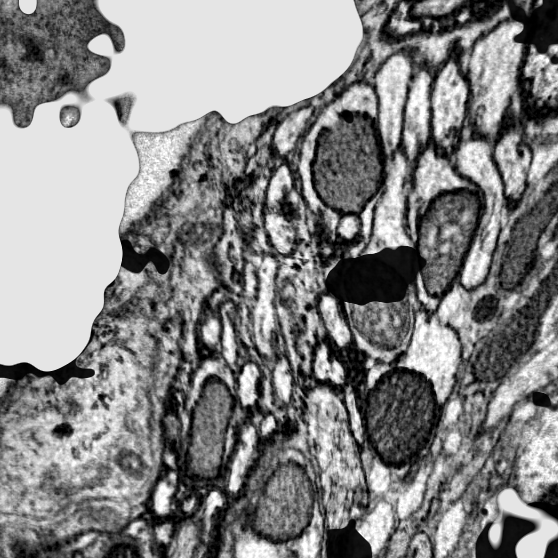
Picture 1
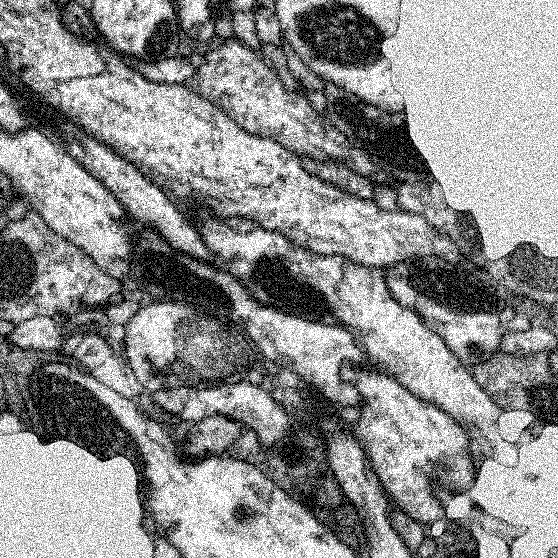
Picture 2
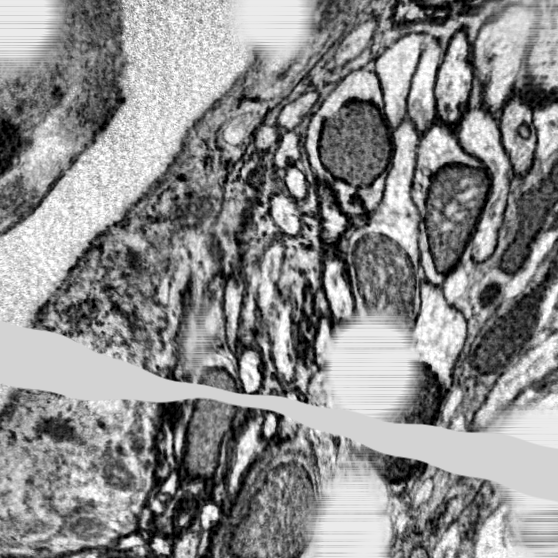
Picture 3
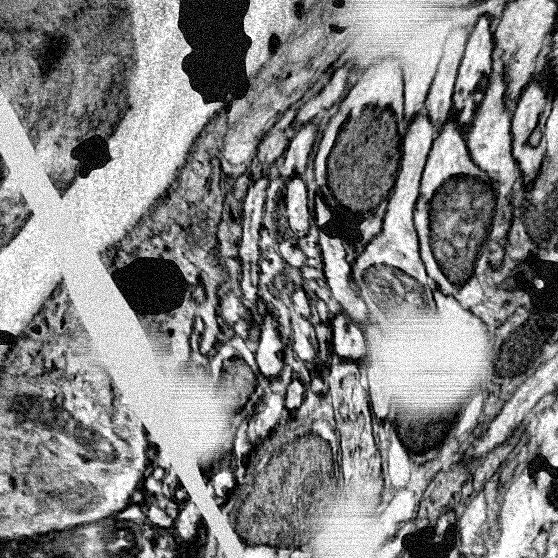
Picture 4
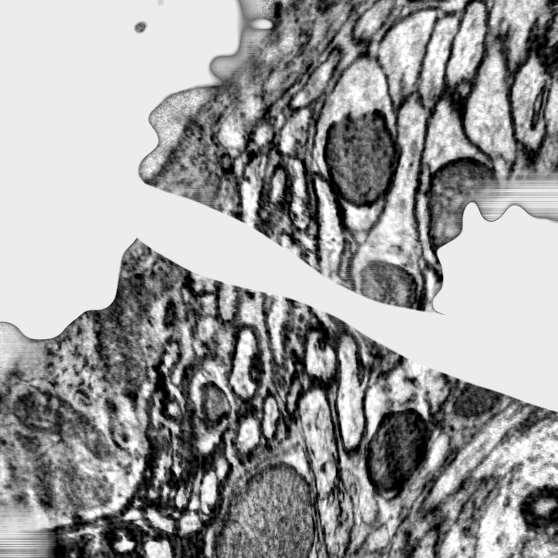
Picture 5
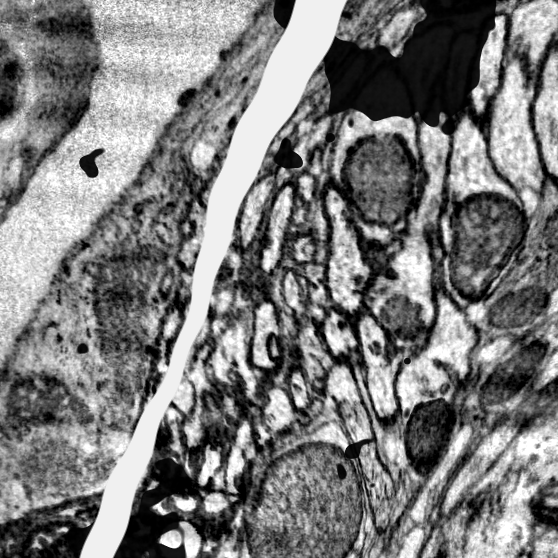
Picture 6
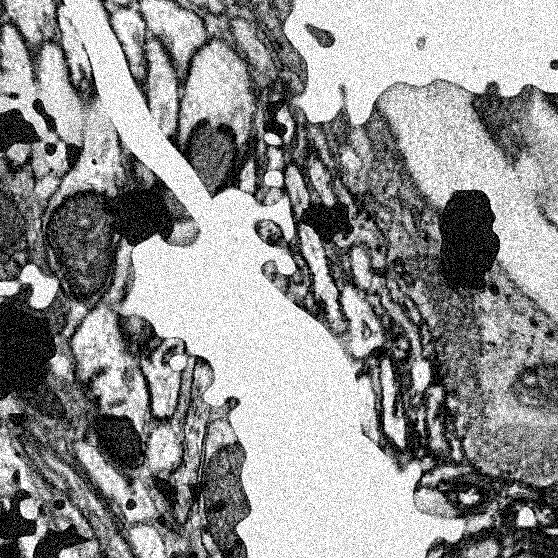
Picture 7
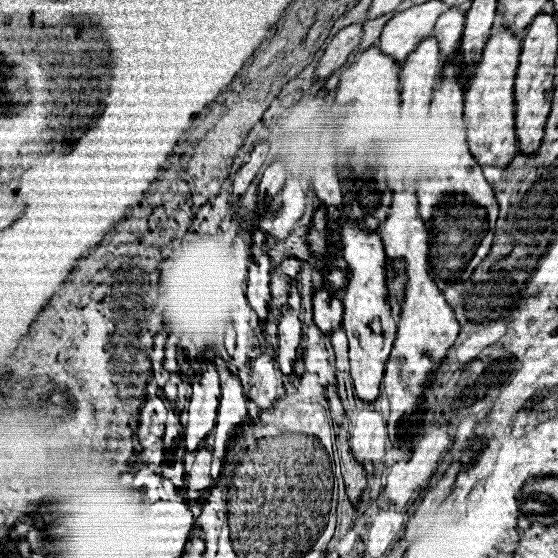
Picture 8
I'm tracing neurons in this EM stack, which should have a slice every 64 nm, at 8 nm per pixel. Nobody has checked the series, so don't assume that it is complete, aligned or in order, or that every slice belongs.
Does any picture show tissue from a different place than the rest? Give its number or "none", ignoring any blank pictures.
2

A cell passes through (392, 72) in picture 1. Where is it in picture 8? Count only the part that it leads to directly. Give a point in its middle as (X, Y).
(408, 29)

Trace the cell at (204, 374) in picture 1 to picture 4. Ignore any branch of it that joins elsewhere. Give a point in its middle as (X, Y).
(241, 346)

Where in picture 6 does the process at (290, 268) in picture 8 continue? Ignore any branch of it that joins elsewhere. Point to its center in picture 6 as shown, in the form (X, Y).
(303, 244)

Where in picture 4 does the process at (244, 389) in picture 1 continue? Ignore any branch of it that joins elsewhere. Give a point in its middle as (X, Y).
(269, 354)

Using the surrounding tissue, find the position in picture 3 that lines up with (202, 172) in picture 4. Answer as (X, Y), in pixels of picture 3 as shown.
(196, 158)

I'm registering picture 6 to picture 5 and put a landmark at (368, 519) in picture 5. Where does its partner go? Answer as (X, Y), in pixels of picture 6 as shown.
(407, 496)

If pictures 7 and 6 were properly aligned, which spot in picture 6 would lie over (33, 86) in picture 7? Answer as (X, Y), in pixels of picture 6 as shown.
(538, 91)

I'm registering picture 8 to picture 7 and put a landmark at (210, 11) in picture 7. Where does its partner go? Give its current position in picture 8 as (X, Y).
(374, 24)

